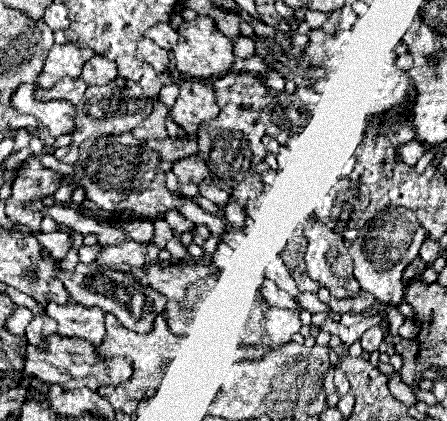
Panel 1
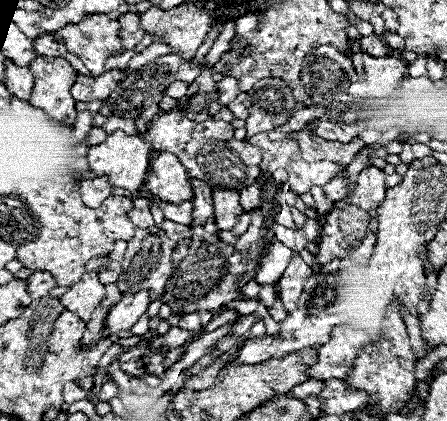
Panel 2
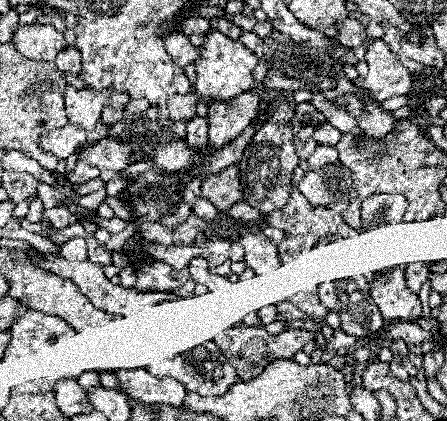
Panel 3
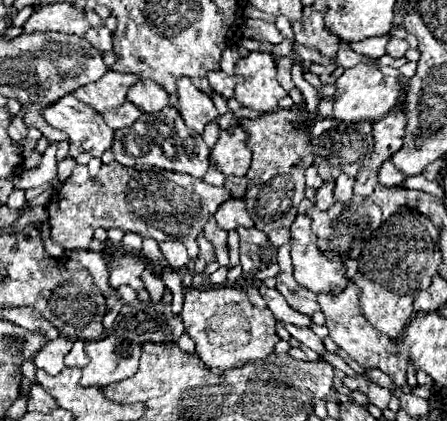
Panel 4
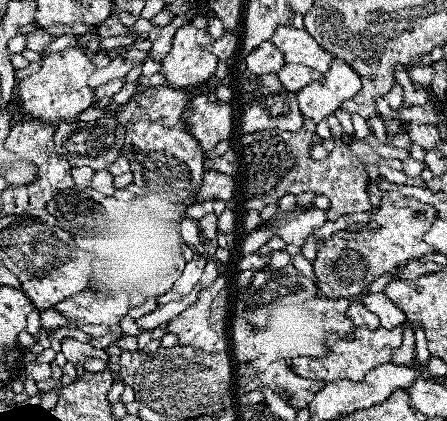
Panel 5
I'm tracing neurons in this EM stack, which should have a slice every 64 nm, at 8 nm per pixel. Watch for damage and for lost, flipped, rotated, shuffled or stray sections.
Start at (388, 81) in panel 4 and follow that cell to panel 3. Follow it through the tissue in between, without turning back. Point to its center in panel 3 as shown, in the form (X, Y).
(387, 79)

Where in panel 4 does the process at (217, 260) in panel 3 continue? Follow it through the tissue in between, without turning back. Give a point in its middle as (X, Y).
(207, 250)

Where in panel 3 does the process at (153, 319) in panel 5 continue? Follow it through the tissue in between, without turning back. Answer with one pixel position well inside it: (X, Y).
(268, 311)

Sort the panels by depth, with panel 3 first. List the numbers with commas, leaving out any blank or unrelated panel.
3, 2, 1, 5, 4

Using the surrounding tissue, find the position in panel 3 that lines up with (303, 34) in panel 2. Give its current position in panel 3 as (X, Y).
(409, 174)

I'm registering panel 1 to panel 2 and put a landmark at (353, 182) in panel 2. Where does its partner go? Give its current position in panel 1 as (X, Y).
(280, 304)

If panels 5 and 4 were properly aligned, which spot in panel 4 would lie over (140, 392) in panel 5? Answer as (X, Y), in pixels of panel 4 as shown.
(311, 402)

